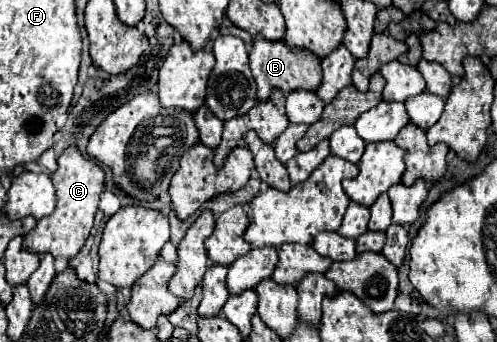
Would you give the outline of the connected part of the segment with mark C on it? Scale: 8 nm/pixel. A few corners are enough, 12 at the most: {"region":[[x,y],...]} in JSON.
{"region":[[72,144],[52,174],[56,210],[26,250],[70,260],[90,236],[104,172]]}

